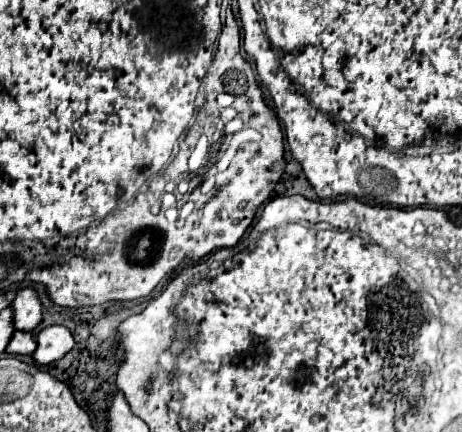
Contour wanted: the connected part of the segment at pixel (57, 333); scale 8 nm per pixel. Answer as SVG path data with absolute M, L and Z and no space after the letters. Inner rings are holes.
M49 326L37 334L37 350L33 352L33 360L39 366L49 366L55 360L63 358L73 348L73 336L65 326Z

